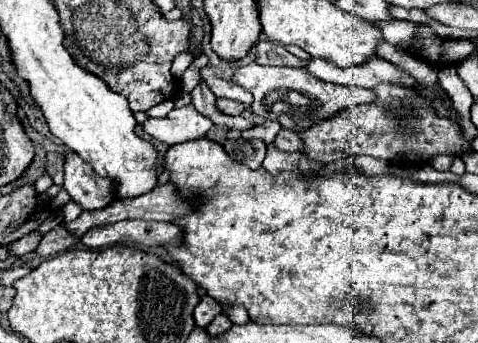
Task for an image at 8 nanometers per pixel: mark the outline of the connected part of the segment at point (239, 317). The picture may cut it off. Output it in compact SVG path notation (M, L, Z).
M233 306L233 308L229 308L229 310L227 310L227 316L231 318L233 324L247 324L247 322L251 320L249 314L247 314L247 310L241 308L241 306Z

